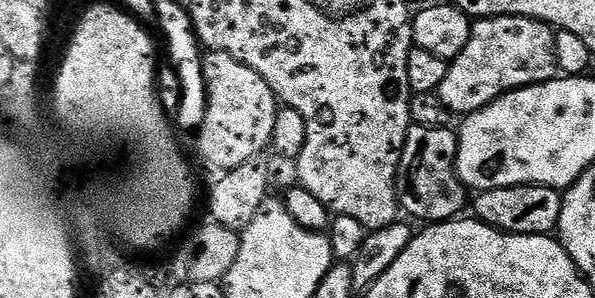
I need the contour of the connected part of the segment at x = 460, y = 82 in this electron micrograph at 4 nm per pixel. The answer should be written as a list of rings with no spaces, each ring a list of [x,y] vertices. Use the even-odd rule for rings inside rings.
[[[488,16],[473,21],[468,46],[460,50],[460,54],[449,61],[444,82],[440,82],[437,98],[442,105],[459,117],[465,118],[472,112],[478,112],[488,106],[505,92],[515,92],[517,88],[527,88],[533,84],[543,84],[545,80],[555,79],[559,75],[556,62],[556,46],[554,45],[555,29],[542,20],[533,20],[523,16]]]

